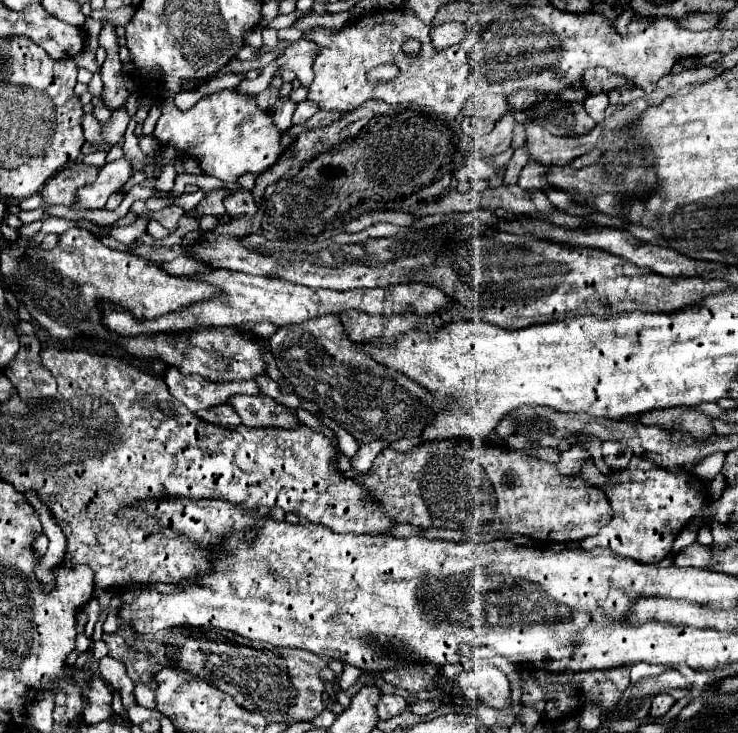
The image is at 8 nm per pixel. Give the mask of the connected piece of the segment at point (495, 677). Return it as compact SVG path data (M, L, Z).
M473 665L469 671L463 671L457 677L457 683L469 701L475 699L475 701L481 701L493 709L513 713L507 677L497 667Z

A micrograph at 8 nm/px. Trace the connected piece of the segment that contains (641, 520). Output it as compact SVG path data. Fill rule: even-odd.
M633 457L625 469L613 469L613 481L617 487L617 497L609 497L609 503L613 507L611 529L615 531L607 537L607 547L623 557L633 557L641 563L661 561L671 551L673 539L681 527L701 513L701 495L695 495L693 491L701 489L701 483L687 483L687 471L665 471L653 465L653 461L645 461L645 457ZM615 471L619 477L615 477ZM671 517L675 521L671 521Z

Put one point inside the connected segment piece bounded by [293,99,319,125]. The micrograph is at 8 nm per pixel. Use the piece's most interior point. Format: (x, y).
(305, 109)

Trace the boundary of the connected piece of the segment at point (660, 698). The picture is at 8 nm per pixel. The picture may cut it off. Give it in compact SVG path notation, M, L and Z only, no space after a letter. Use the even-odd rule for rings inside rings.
M659 693L651 699L651 709L649 709L649 715L651 717L663 717L671 707L673 707L675 699L667 693Z

